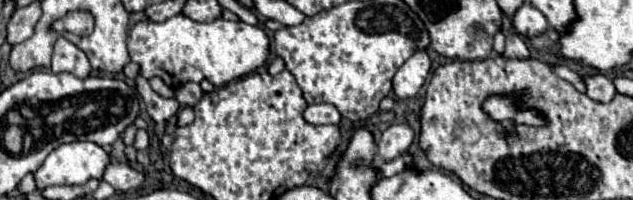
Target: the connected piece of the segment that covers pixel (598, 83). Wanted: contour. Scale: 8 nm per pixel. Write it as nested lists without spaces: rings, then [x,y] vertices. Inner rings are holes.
[[[593,75],[593,77],[585,77],[587,83],[587,97],[599,103],[609,103],[615,95],[617,89],[613,85],[611,79],[607,79],[605,75]]]

